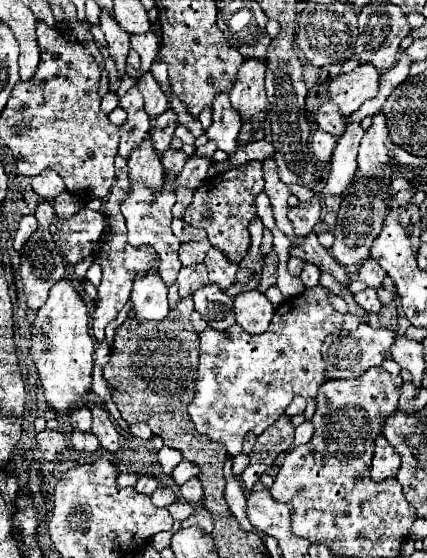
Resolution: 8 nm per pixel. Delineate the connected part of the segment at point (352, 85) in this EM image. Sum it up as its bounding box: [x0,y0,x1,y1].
[328,65,380,117]

